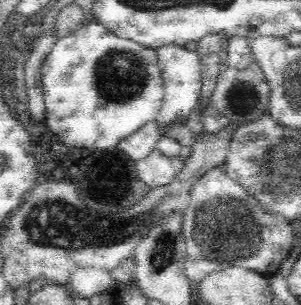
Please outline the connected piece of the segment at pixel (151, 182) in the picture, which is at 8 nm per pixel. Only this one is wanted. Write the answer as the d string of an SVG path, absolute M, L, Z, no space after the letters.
M156 147L144 159L139 159L135 163L137 179L153 188L170 183L178 175L183 159L168 157Z

